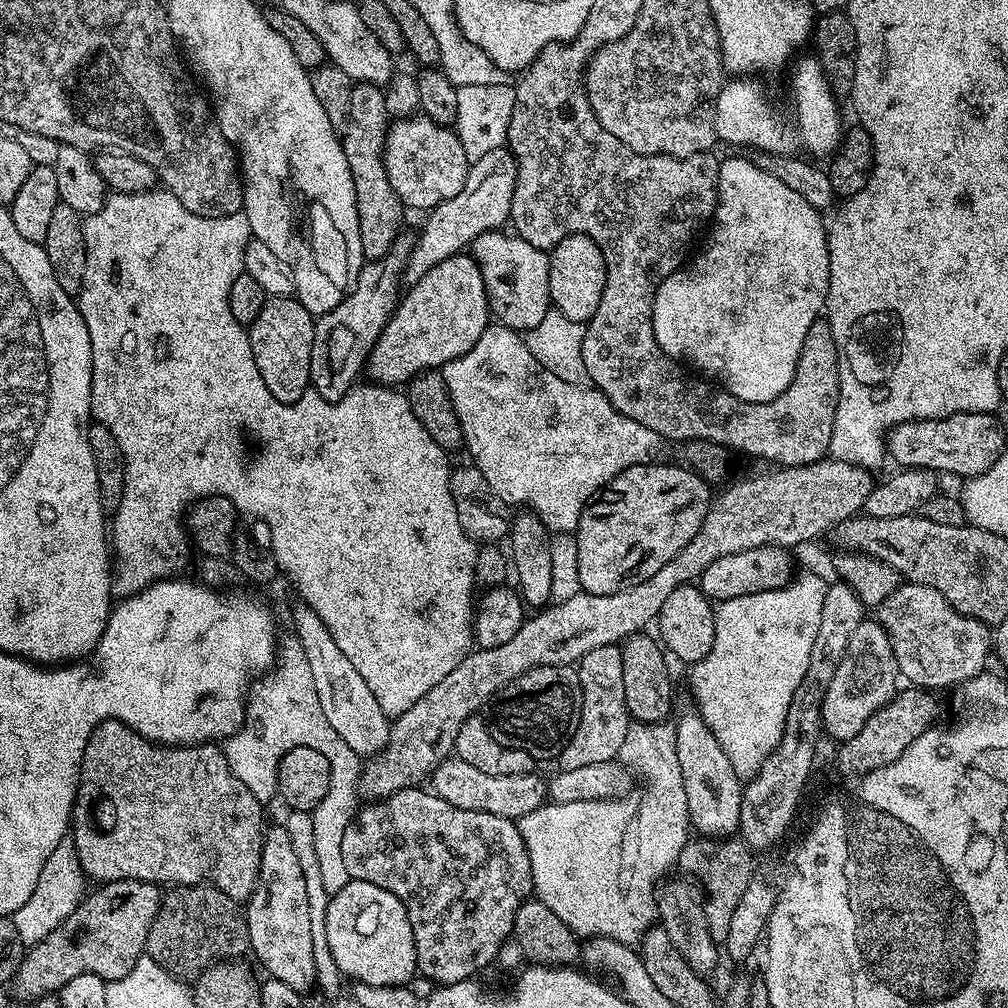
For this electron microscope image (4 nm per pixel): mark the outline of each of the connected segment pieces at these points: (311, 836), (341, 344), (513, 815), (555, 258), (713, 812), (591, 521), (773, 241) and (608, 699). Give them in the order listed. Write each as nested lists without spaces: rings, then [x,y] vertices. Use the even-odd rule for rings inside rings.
[[[288,634],[285,640],[283,637],[279,641],[274,667],[263,673],[247,693],[244,725],[235,736],[223,741],[222,747],[226,762],[230,762],[230,770],[234,770],[238,782],[243,782],[254,798],[268,802],[274,796],[278,766],[284,755],[294,750],[294,746],[310,746],[310,750],[318,750],[318,754],[323,754],[326,762],[330,762],[330,790],[326,798],[322,798],[318,809],[320,849],[316,848],[315,817],[311,813],[289,811],[284,825],[305,875],[317,987],[326,997],[336,998],[342,992],[344,975],[338,970],[326,939],[326,910],[330,894],[342,890],[350,879],[342,859],[342,834],[346,834],[346,826],[358,811],[356,800],[360,796],[362,757],[354,754],[350,746],[338,738],[334,726],[326,722],[326,713],[318,702],[318,690],[314,690],[314,678],[306,662],[306,650],[302,650],[296,635]],[[236,736],[244,736],[244,744],[236,744]]]
[[[407,238],[397,240],[391,252],[385,254],[382,260],[369,260],[358,274],[358,282],[352,287],[352,292],[334,310],[315,317],[314,346],[310,358],[310,388],[331,404],[337,404],[350,391],[353,384],[361,379],[368,363],[368,355],[374,350],[386,322],[396,310],[396,305],[402,296],[402,277],[408,257],[412,255],[413,241]]]
[[[458,758],[443,760],[430,777],[431,791],[462,810],[478,810],[519,821],[521,816],[546,803],[546,780],[540,774],[485,774]]]
[[[574,235],[562,238],[548,257],[548,299],[555,311],[574,322],[587,325],[602,302],[606,286],[604,252],[588,236]]]
[[[689,710],[680,721],[675,721],[676,749],[678,766],[682,770],[682,786],[686,790],[688,818],[693,829],[696,828],[704,838],[732,838],[737,835],[742,814],[742,781],[734,774],[726,750],[718,746],[718,738],[706,726],[700,713]]]
[[[649,462],[630,466],[625,472],[615,476],[606,487],[600,489],[600,491],[585,504],[574,535],[576,538],[578,582],[580,583],[581,589],[591,594],[591,596],[594,594],[618,594],[630,586],[638,586],[638,582],[646,582],[646,578],[654,578],[654,574],[658,574],[658,570],[662,570],[662,566],[666,566],[666,562],[670,562],[670,558],[674,558],[674,554],[678,554],[678,550],[682,550],[682,546],[686,546],[686,542],[690,542],[690,538],[694,538],[694,534],[698,534],[698,530],[706,518],[708,509],[712,507],[712,501],[714,499],[714,492],[708,489],[711,488],[709,481],[705,480],[703,476],[691,467],[688,467],[689,469],[679,468],[676,464],[664,463],[665,462]]]
[[[734,155],[736,156],[730,160],[726,158],[720,160],[716,211],[710,224],[712,233],[708,236],[708,248],[702,249],[696,257],[693,255],[678,271],[666,277],[654,294],[654,310],[652,311],[654,338],[658,338],[658,346],[662,346],[662,350],[671,360],[689,369],[697,368],[697,370],[692,370],[699,373],[701,377],[715,382],[734,398],[747,404],[770,404],[774,398],[778,398],[778,394],[782,394],[782,390],[786,390],[786,386],[790,386],[800,361],[806,330],[810,330],[810,326],[814,326],[814,322],[821,319],[825,311],[828,302],[828,279],[830,278],[828,234],[825,221],[820,221],[821,213],[814,206],[810,206],[806,198],[802,198],[797,191],[790,190],[785,183],[778,181],[772,174],[760,169],[751,159],[750,161],[743,160],[740,157],[743,155]]]
[[[617,645],[598,646],[598,650],[590,650],[590,654],[578,661],[576,673],[582,686],[582,714],[578,730],[574,730],[574,738],[570,738],[558,757],[559,767],[563,770],[578,770],[578,766],[591,766],[593,762],[616,760],[622,750],[622,742],[626,742],[630,723],[626,706],[626,682],[622,682],[622,654]]]

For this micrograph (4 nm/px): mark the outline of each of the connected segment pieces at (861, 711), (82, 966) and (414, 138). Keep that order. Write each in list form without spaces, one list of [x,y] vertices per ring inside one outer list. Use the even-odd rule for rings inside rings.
[[[865,618],[854,630],[850,638],[850,646],[846,646],[846,654],[842,654],[842,662],[838,662],[838,670],[834,670],[834,678],[830,681],[830,690],[826,690],[826,698],[822,702],[823,731],[828,732],[843,742],[854,738],[858,730],[882,706],[892,701],[898,691],[898,671],[894,650],[888,640],[886,630],[875,619]]]
[[[110,880],[99,885],[97,892],[89,891],[81,900],[80,905],[42,942],[31,945],[24,953],[24,961],[20,969],[16,971],[14,981],[14,992],[29,1002],[35,1002],[41,996],[59,993],[70,978],[78,978],[78,974],[98,974],[105,982],[110,980],[121,980],[145,955],[148,946],[148,935],[150,926],[156,921],[156,915],[160,913],[162,903],[162,892],[157,885],[149,884],[146,880]]]
[[[423,114],[397,119],[389,127],[384,143],[384,161],[390,186],[408,210],[437,208],[442,202],[454,198],[468,177],[469,162],[455,131]]]

